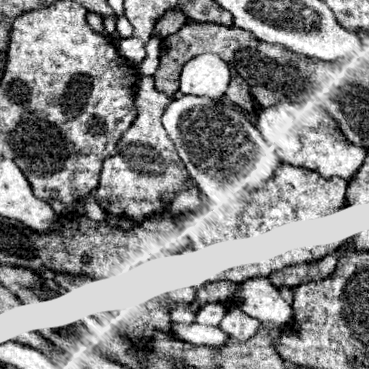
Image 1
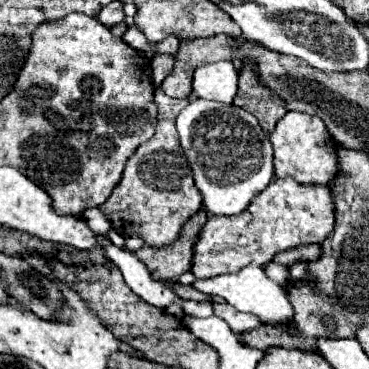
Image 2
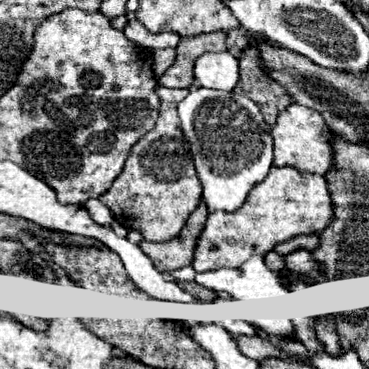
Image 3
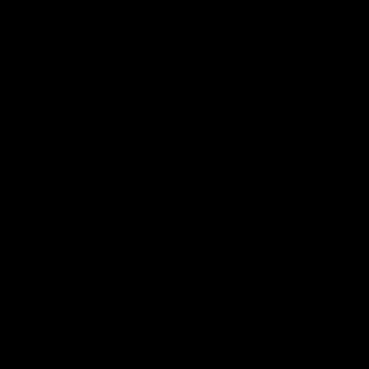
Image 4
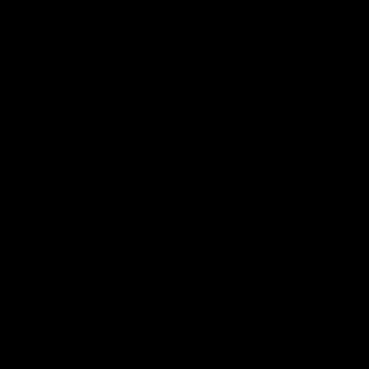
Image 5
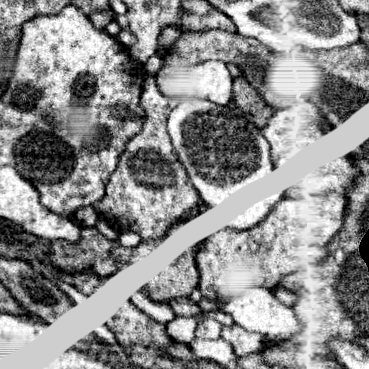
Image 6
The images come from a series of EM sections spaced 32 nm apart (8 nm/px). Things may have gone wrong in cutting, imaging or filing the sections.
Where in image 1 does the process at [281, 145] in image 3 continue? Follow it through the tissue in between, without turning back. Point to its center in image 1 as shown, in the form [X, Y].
[307, 137]

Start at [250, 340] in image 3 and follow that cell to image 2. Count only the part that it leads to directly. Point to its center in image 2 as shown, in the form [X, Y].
[351, 283]

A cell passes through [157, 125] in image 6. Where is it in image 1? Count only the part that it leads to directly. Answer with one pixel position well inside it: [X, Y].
[141, 177]

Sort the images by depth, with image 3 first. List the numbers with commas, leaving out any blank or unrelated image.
3, 2, 6, 1

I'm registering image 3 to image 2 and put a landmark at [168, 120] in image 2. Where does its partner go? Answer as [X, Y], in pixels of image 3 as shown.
[168, 110]

